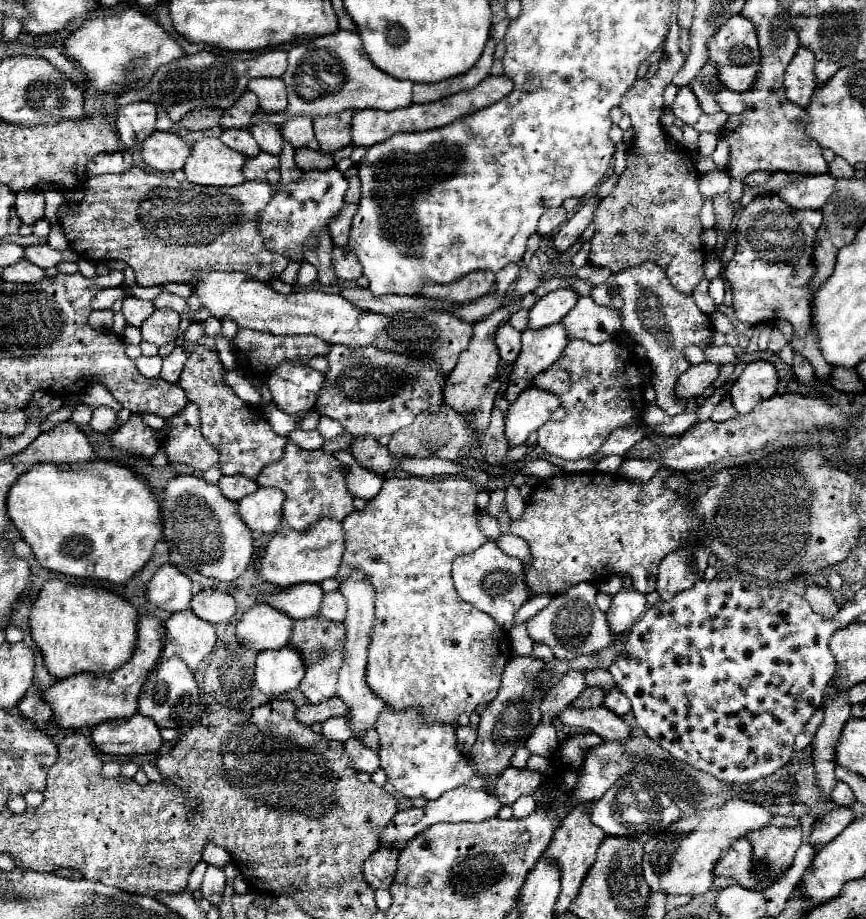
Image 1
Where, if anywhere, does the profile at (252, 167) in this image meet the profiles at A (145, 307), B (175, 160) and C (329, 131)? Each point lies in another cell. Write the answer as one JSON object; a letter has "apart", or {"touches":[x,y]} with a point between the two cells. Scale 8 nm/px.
{"A":"apart","B":"apart","C":"apart"}

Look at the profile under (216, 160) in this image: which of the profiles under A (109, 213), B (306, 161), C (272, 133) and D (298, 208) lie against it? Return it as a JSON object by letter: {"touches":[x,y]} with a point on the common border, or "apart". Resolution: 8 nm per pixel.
{"A":{"touches":[213,185]},"B":"apart","C":"apart","D":"apart"}

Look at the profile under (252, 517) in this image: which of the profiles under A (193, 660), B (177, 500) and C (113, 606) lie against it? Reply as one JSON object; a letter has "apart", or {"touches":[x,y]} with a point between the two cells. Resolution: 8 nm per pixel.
{"A":"apart","B":{"touches":[242,519]},"C":"apart"}

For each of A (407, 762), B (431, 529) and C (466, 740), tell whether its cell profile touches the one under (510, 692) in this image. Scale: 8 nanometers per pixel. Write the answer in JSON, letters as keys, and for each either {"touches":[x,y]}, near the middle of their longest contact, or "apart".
{"A":{"touches":[472,764]},"B":{"touches":[501,681]},"C":{"touches":[474,741]}}

